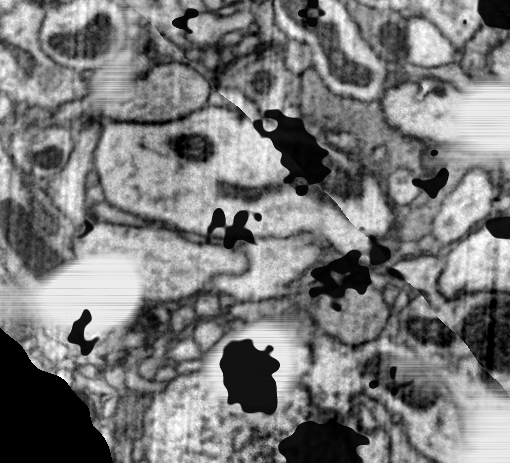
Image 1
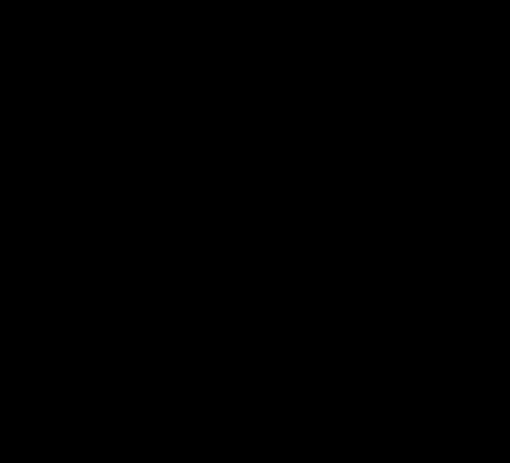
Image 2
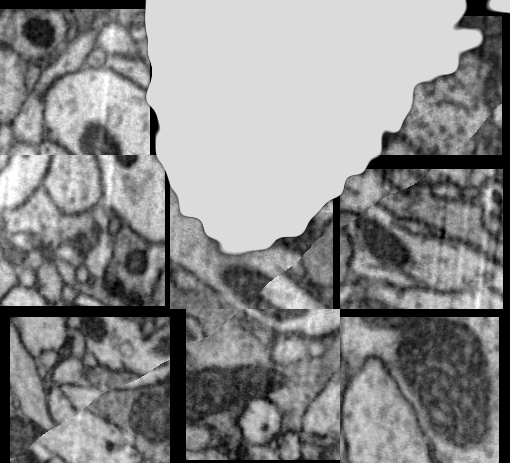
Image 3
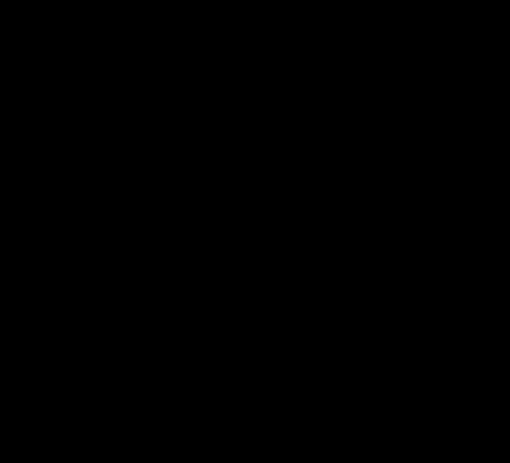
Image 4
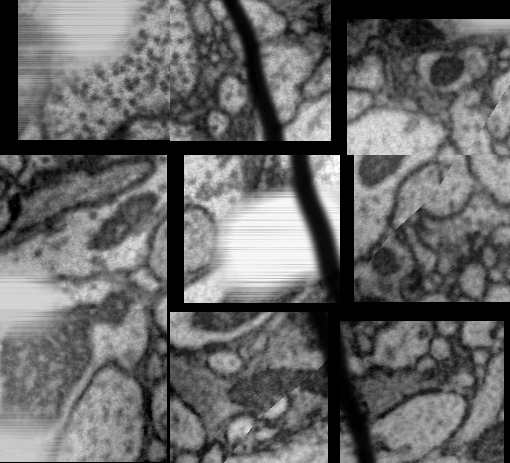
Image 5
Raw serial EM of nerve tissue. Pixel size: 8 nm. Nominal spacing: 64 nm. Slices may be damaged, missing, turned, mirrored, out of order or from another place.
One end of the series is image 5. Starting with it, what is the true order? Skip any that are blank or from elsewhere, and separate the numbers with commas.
5, 3, 1

